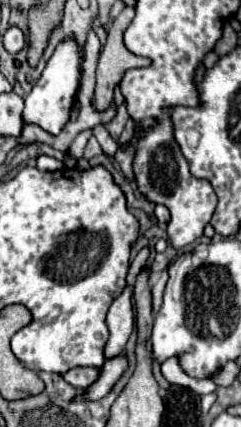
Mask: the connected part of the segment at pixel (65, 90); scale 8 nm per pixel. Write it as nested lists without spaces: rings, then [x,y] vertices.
[[[73,40],[63,42],[55,48],[51,60],[47,62],[41,80],[33,86],[33,90],[25,96],[25,108],[23,108],[23,124],[37,124],[45,132],[57,136],[63,126],[69,122],[69,110],[75,102],[75,94],[79,88],[79,48]]]

